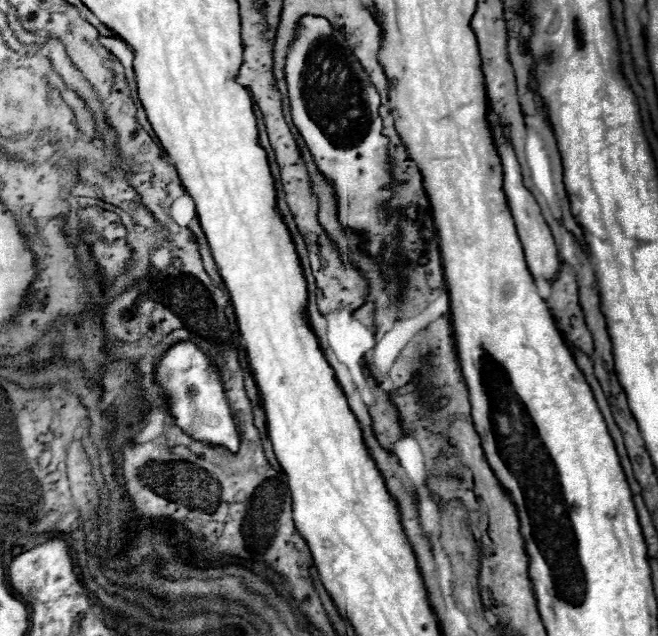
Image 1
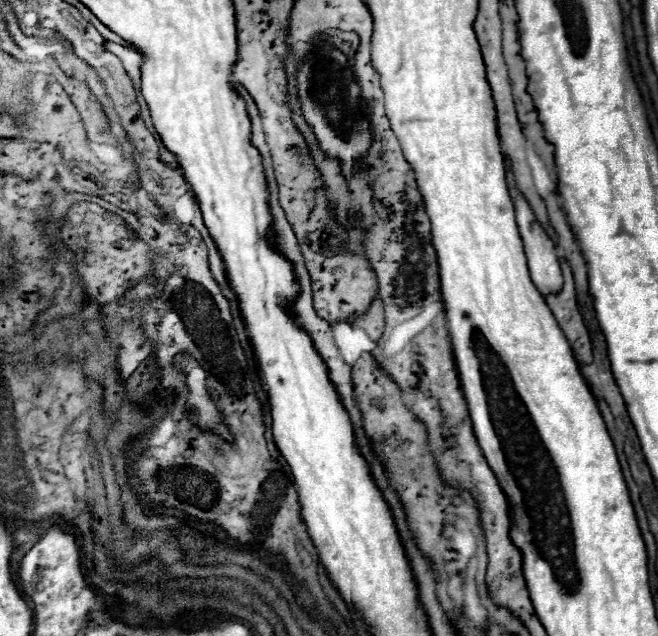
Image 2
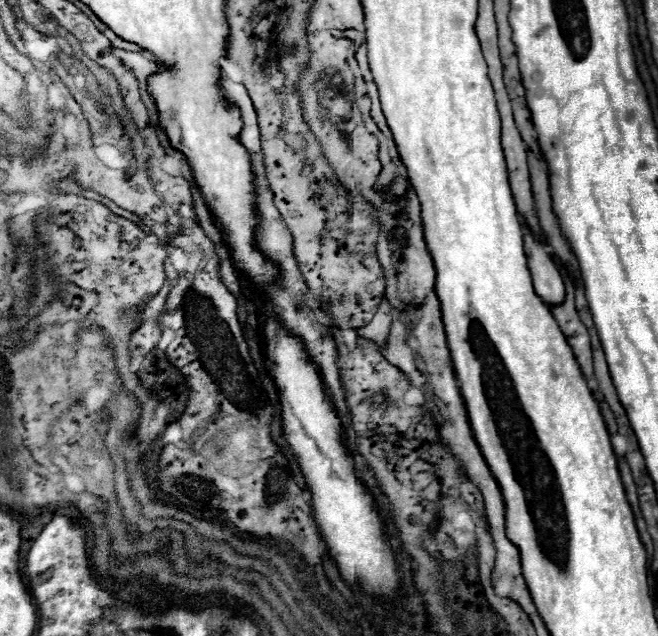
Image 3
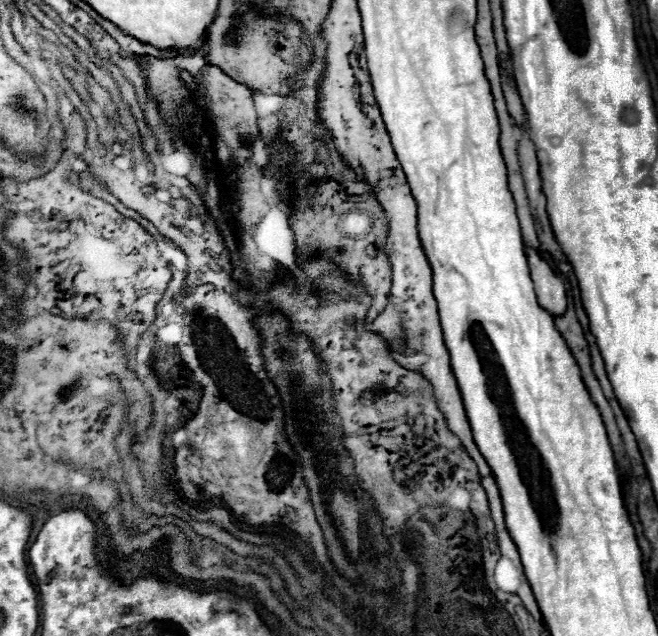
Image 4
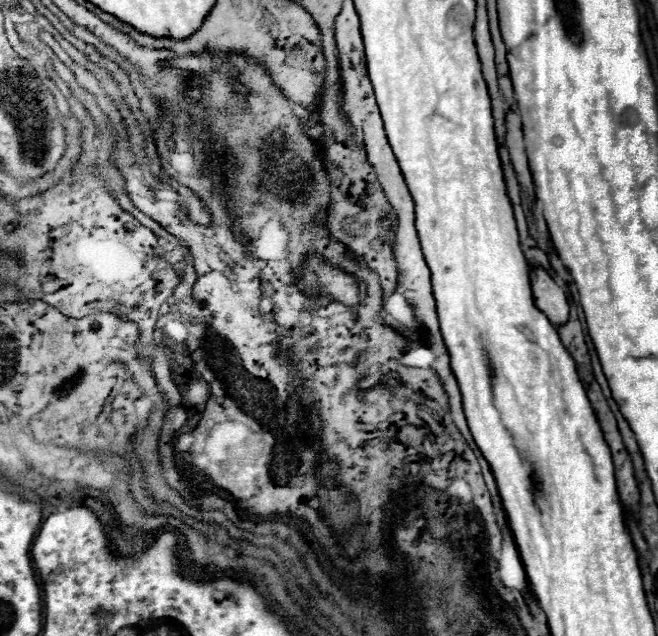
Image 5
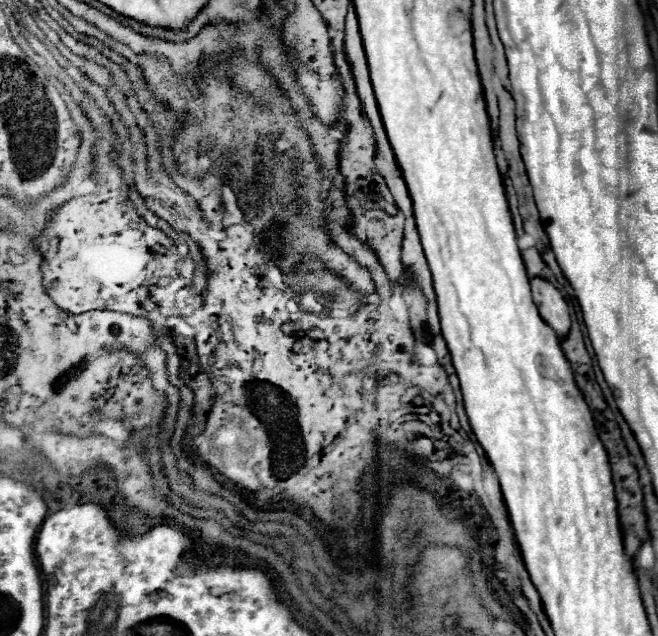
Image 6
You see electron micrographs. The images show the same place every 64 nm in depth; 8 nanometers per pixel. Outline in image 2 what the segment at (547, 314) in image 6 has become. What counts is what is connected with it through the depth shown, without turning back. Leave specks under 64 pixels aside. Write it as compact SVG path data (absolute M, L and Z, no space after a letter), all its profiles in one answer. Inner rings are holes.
M504 156L506 160L506 184L508 184L508 192L510 192L510 198L512 198L512 204L514 204L514 214L516 214L516 224L518 224L518 230L520 230L520 238L524 242L524 252L526 252L526 260L528 260L528 270L530 270L530 278L532 282L536 284L536 288L542 292L542 290L548 290L548 292L556 292L562 288L562 272L560 272L560 262L558 262L558 256L556 256L556 246L554 242L548 238L546 230L540 226L540 222L536 220L536 214L534 210L530 208L530 204L526 202L526 198L522 196L522 192L516 188L516 180L514 180L514 174L510 172L510 158Z

